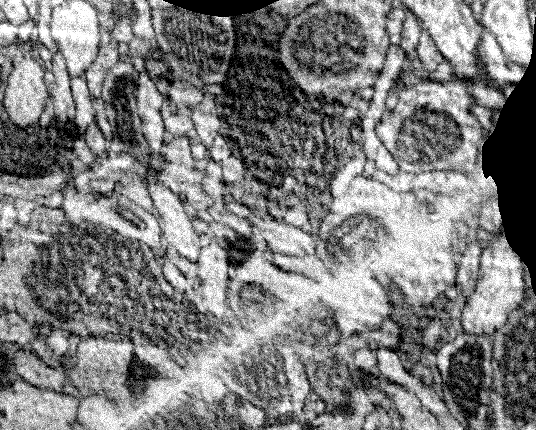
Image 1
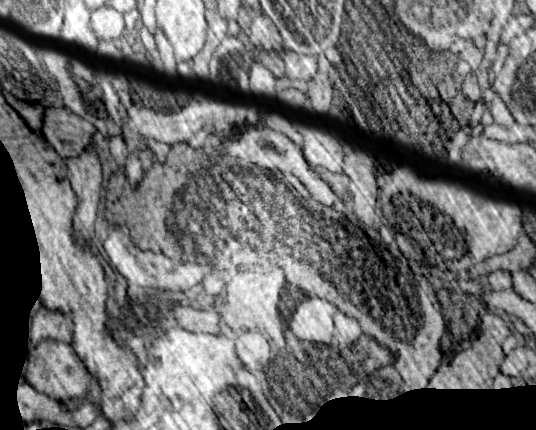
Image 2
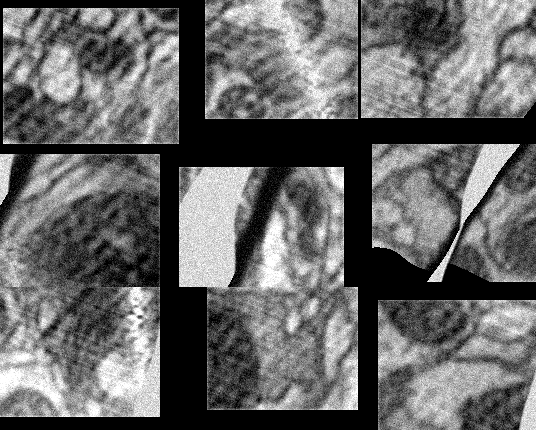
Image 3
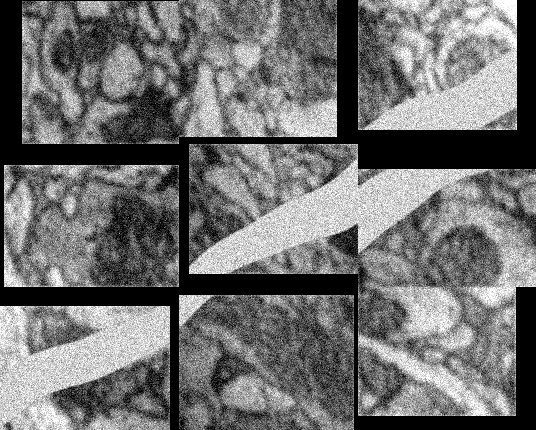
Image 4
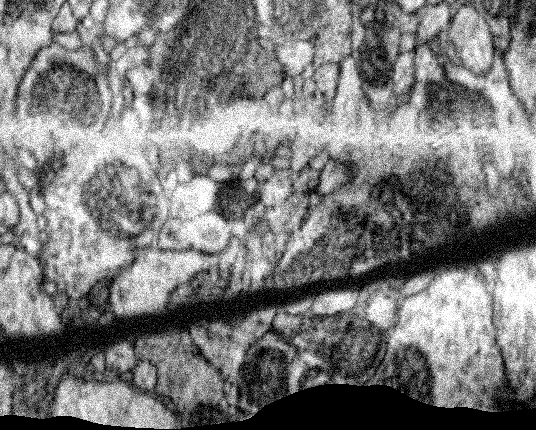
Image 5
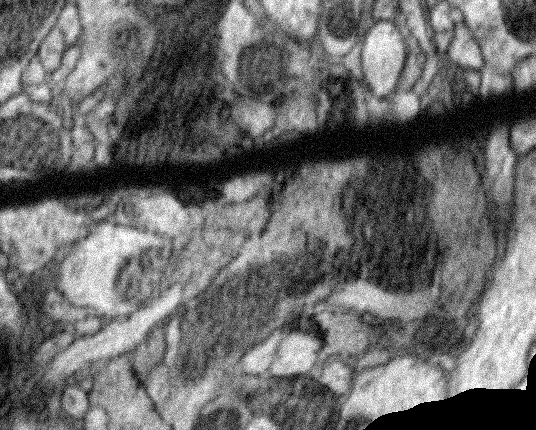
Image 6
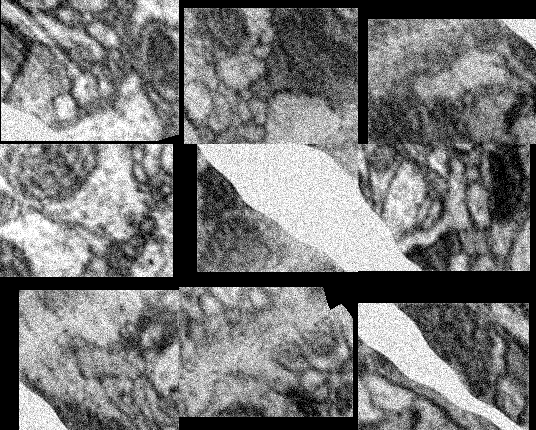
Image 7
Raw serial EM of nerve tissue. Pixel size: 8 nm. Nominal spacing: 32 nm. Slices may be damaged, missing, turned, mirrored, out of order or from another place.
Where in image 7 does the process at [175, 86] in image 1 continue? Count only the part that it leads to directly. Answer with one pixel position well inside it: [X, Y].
[238, 72]

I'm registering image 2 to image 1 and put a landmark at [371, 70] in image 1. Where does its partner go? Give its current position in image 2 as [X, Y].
[481, 20]

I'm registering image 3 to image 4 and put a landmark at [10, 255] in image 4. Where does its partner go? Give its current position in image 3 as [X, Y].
[335, 377]

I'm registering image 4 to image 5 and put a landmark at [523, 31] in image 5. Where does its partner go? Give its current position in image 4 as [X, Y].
[67, 70]

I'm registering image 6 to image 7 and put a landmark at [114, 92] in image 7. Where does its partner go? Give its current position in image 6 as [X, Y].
[45, 403]

